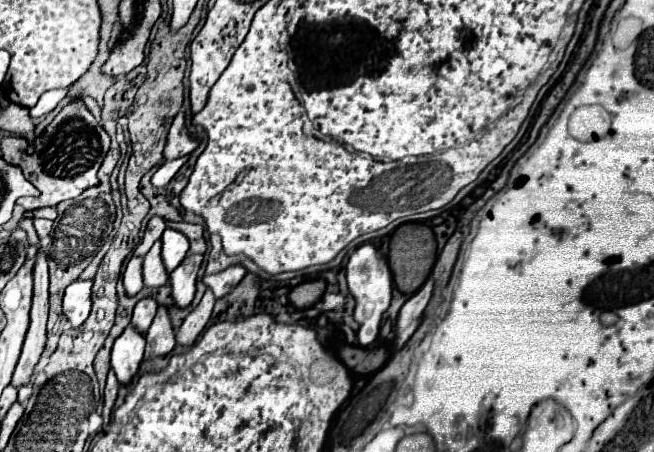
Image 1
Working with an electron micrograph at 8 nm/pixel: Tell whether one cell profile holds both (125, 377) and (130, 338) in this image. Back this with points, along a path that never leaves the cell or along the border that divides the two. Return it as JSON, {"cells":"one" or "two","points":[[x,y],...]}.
{"cells":"one","points":[[124,372]]}

